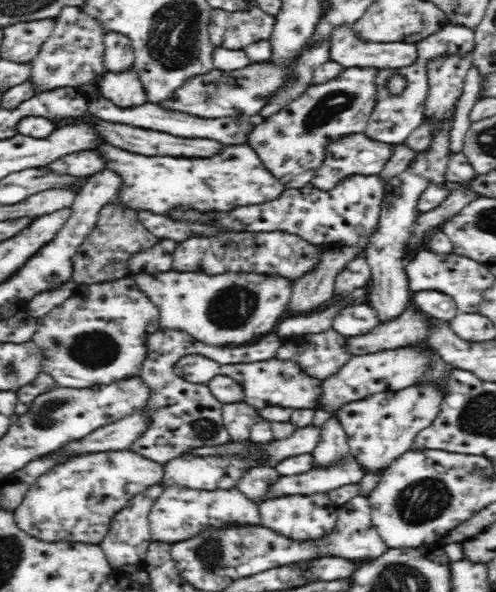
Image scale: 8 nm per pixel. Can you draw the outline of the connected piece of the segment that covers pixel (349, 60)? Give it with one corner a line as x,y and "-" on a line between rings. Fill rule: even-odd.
349,25
334,28
329,48
330,60
344,68
372,66
399,69
413,65
418,58
416,43
360,41

